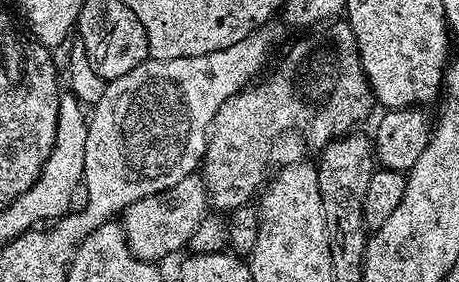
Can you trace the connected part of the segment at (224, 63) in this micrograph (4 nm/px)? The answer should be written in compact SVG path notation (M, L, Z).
M263 26L248 38L240 38L240 42L212 54L167 60L147 58L136 66L136 70L128 70L128 74L107 81L103 97L91 107L87 119L82 177L88 189L88 203L67 213L69 220L82 220L82 216L94 208L94 212L102 212L102 220L98 220L98 226L94 224L98 229L125 212L132 202L140 202L140 198L148 198L176 186L180 178L195 175L206 152L206 139L212 118L216 118L216 110L220 110L228 98L247 87L255 79L253 76L265 66L270 43L274 40L268 29Z

